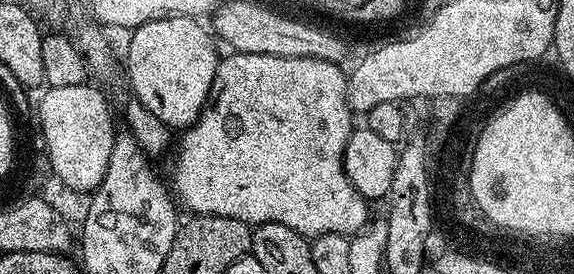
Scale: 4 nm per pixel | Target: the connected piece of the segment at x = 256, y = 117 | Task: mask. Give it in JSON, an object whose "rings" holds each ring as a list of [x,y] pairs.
{"rings":[[[235,51],[229,52],[227,54],[229,57],[219,62],[216,66],[216,74],[214,75],[214,83],[210,87],[210,97],[208,99],[207,105],[205,105],[204,110],[200,112],[200,117],[193,123],[193,125],[188,126],[187,129],[183,130],[182,136],[184,137],[180,141],[180,154],[176,157],[176,189],[174,185],[174,193],[178,198],[179,204],[189,210],[187,211],[192,215],[203,215],[206,213],[213,213],[214,215],[222,215],[223,217],[229,217],[230,219],[238,219],[239,221],[244,221],[250,226],[257,226],[268,223],[278,223],[285,227],[290,227],[291,231],[296,231],[301,234],[301,236],[311,239],[322,235],[323,233],[342,233],[345,235],[355,235],[360,232],[361,227],[364,226],[366,222],[370,219],[370,212],[368,213],[368,208],[370,208],[369,202],[357,191],[354,186],[350,183],[350,179],[346,175],[344,170],[344,148],[346,143],[350,139],[354,128],[354,114],[352,108],[348,105],[348,78],[346,76],[345,70],[340,70],[341,67],[337,62],[327,61],[326,59],[314,59],[313,57],[279,57],[278,55],[258,55],[257,53],[238,53]]]}

